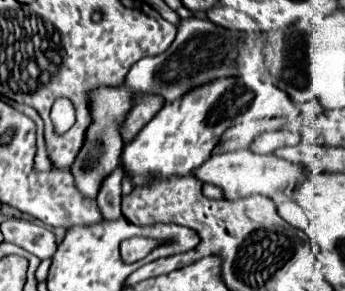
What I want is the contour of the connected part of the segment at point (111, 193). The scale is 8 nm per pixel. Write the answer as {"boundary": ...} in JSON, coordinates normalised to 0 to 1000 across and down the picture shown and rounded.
{"boundary":[[[342,574],[296,629],[296,649],[284,663],[278,698],[290,704],[290,725],[296,725],[301,753],[354,746],[354,718],[348,718],[348,691],[354,691],[354,677],[348,677],[348,622],[354,622],[354,608],[359,608],[359,588],[354,588],[354,574]]]}

